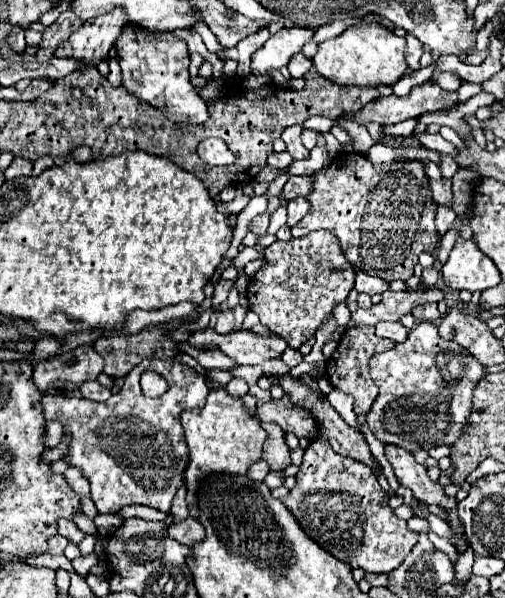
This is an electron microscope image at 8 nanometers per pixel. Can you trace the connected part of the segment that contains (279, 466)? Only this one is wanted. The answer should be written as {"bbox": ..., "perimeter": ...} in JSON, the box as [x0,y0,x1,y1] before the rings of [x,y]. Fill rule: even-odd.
{"bbox":[262,423,292,471],"perimeter":[[[262,423],[262,427],[268,433],[268,437],[264,441],[264,449],[262,449],[262,459],[270,465],[270,471],[282,471],[288,465],[292,465],[290,449],[286,445],[284,431],[280,429],[280,425],[276,425],[276,423]]]}

